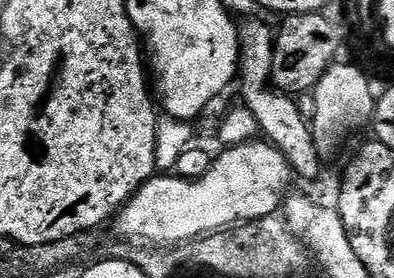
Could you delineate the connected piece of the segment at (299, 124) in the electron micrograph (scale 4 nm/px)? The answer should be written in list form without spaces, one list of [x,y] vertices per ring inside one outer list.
[[[256,20],[246,21],[240,27],[241,65],[239,86],[244,109],[250,110],[257,121],[257,129],[264,141],[270,144],[289,162],[289,169],[301,178],[313,178],[320,172],[323,159],[317,155],[312,125],[299,112],[296,101],[271,85],[273,76],[273,43],[275,30],[272,25]]]

